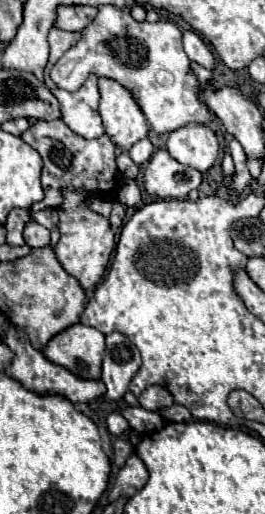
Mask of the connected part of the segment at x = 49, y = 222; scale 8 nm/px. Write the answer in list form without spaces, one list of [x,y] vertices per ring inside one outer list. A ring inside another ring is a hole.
[[[45,209],[38,212],[31,211],[31,216],[37,223],[50,230],[56,227],[59,221],[56,209]]]

